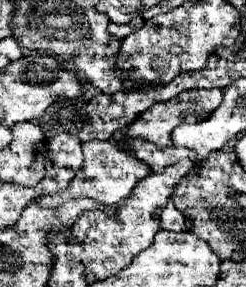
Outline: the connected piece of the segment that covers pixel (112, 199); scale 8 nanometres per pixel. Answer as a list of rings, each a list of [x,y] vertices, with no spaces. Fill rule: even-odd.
[[[93,139],[89,143],[83,143],[83,151],[85,151],[85,165],[81,167],[79,175],[71,181],[71,187],[67,187],[67,191],[61,191],[61,193],[55,193],[55,195],[45,195],[45,197],[39,197],[35,201],[39,201],[45,207],[57,207],[57,205],[63,205],[65,201],[71,201],[71,199],[89,197],[89,199],[97,199],[101,203],[113,205],[113,203],[119,203],[125,197],[129,197],[133,187],[143,177],[147,177],[151,173],[151,167],[147,163],[135,159],[133,155],[119,149],[111,141]]]

